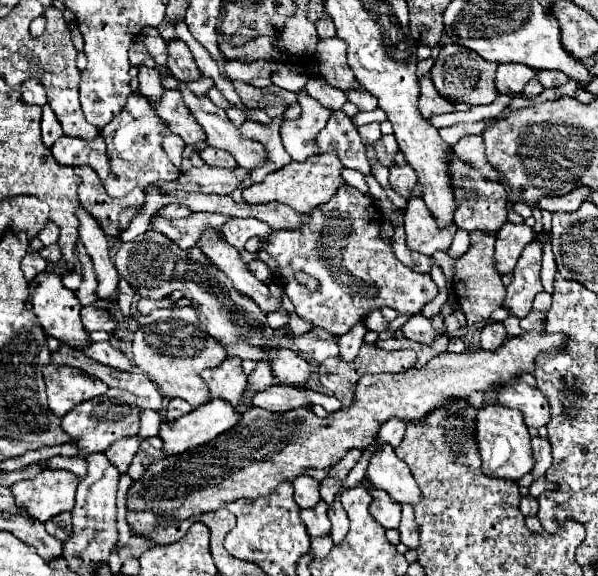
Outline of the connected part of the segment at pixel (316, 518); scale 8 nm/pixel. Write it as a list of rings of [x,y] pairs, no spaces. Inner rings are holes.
[[[320,500],[320,504],[316,504],[314,508],[306,508],[306,510],[300,510],[300,518],[304,520],[306,524],[306,530],[312,538],[318,538],[318,536],[326,536],[330,534],[330,520],[326,516],[326,502]]]

